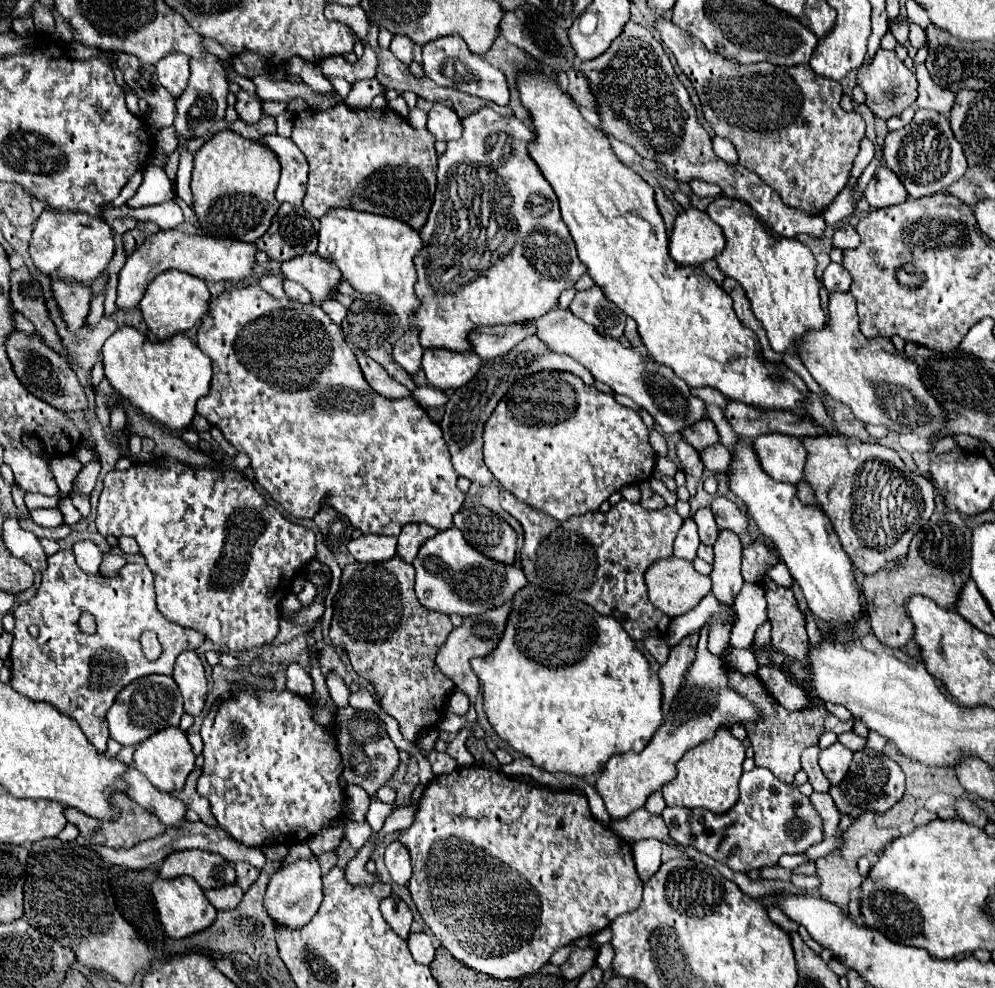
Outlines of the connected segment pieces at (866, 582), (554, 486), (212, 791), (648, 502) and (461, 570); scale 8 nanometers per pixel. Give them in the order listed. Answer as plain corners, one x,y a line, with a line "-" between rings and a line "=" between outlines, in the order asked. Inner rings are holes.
934,512
928,524
916,532
910,542
908,556
904,560
886,564
880,572
862,578
862,592
866,598
872,632
876,638
892,648
902,648
912,638
912,622
904,612
904,604
910,596
920,594
934,600
940,608
952,610
960,588
970,578
970,540
972,528
956,512
-
964,546
964,568
960,550
-
958,568
962,572
958,572
=
542,370
530,374
504,394
484,426
484,462
496,480
518,500
556,520
598,510
610,494
626,484
640,484
654,476
654,450
640,414
618,404
614,396
582,384
576,374
=
256,688
256,690
240,690
238,692
238,700
236,696
230,696
218,704
214,704
210,708
210,712
206,714
202,728
200,728
200,736
204,740
204,764
202,764
202,774
198,778
198,794
202,798
206,798
210,802
212,814
218,820
218,826
222,830
226,830
232,838
236,838
238,842
246,844
246,846
256,846
256,848
264,848
268,844
296,844
296,842
306,842
312,836
320,834
324,828
328,828
334,820
344,818
346,814
346,792
340,786
340,776
344,772
342,768
342,756
338,752
338,740
336,740
336,726
320,726
316,720
316,710
312,706
312,702
300,694
288,692
288,690
264,690
264,688
=
648,482
640,484
640,490
642,490
642,500
640,500
640,504
642,504
644,508
648,508
648,510
660,510
660,508
666,506
664,498
662,498
660,494
652,492
650,486
648,486
=
454,526
428,538
420,546
412,564
416,568
416,596
420,604
428,610
444,614
482,614
512,600
512,596
526,586
526,576
520,566
500,564
482,556
464,540
464,536

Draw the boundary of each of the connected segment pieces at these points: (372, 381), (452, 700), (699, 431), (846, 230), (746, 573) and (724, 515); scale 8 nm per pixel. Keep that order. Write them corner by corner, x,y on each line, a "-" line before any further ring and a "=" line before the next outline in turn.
360,354
358,356
358,364
360,364
360,370
364,374
364,378
368,380
368,384
372,386
374,392
378,392
380,396
384,398
390,398
390,400
396,400
396,398
406,398
410,396
410,390
406,390
402,384
398,384
396,380
392,380
384,368
380,364
376,364
372,358
=
454,690
448,698
448,712
464,716
468,712
468,708
470,708
468,696
464,696
464,692
460,692
460,690
=
704,416
704,420
700,420
700,424
694,424
692,428
684,428
682,438
692,444
696,450
702,450
714,442
718,442
718,432
712,424
712,420
708,416
=
846,222
846,224
838,226
838,230
834,232
832,242
834,242
834,246
840,248
840,250
852,250
852,248
856,248
856,246
860,244
860,236
858,236
856,228
=
754,542
754,544
743,548
742,576
746,582
760,582
768,570
768,566
772,566
776,562
778,562
778,558
774,554
770,554
762,542
=
716,498
712,502
712,512
716,518
718,528
722,530
732,530
734,534
744,534
748,532
748,518
746,514
728,498

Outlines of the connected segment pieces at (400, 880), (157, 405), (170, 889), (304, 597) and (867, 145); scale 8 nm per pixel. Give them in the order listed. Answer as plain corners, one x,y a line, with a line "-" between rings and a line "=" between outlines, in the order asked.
394,840
386,846
384,860
386,860
386,868
392,876
392,880
400,886
406,886
410,876
412,876
412,868
410,868
410,860
408,860
408,848
404,848
404,844
=
124,326
104,342
102,358
112,388
146,418
172,430
182,430
192,422
198,398
210,390
212,362
184,334
176,334
164,342
152,342
136,328
=
180,876
180,878
172,878
172,880
156,878
152,882
152,894
156,900
156,908
158,908
158,916
164,926
164,932
170,938
184,938
194,932
200,932
200,930
208,928
216,918
216,908
212,908
212,904
206,900
202,888
190,876
=
308,580
308,582
304,584
304,588
302,588
302,592
298,594
298,600
300,600
304,606
308,606
308,604
312,604
314,596
316,596
316,586
=
864,136
864,138
862,138
862,142
860,142
858,158
856,158
856,164
858,164
858,166
854,166
854,168
852,168
852,176
850,176
848,186
852,186
852,184
856,182
858,174
860,174
860,172
864,172
866,164
868,164
868,162
872,162
872,158
874,158
874,144

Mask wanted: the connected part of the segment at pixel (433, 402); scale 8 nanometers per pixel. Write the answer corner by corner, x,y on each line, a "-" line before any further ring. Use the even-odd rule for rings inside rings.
416,386
412,390
412,398
420,402
422,408
432,408
432,406
444,406
448,402
448,396
442,390
430,388
430,386

